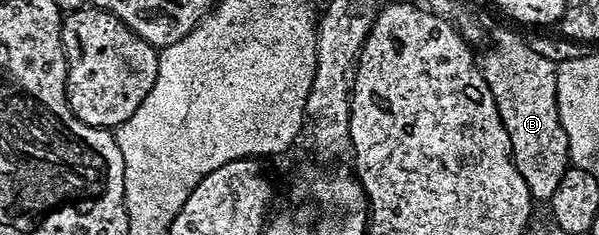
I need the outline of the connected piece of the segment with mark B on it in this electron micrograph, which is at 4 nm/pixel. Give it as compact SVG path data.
M505 28L493 32L493 45L483 56L485 81L497 103L499 118L511 138L513 161L527 182L527 190L534 201L548 202L551 194L559 187L563 174L571 167L567 130L559 122L559 106L555 86L557 64L531 50L526 37L516 36Z

